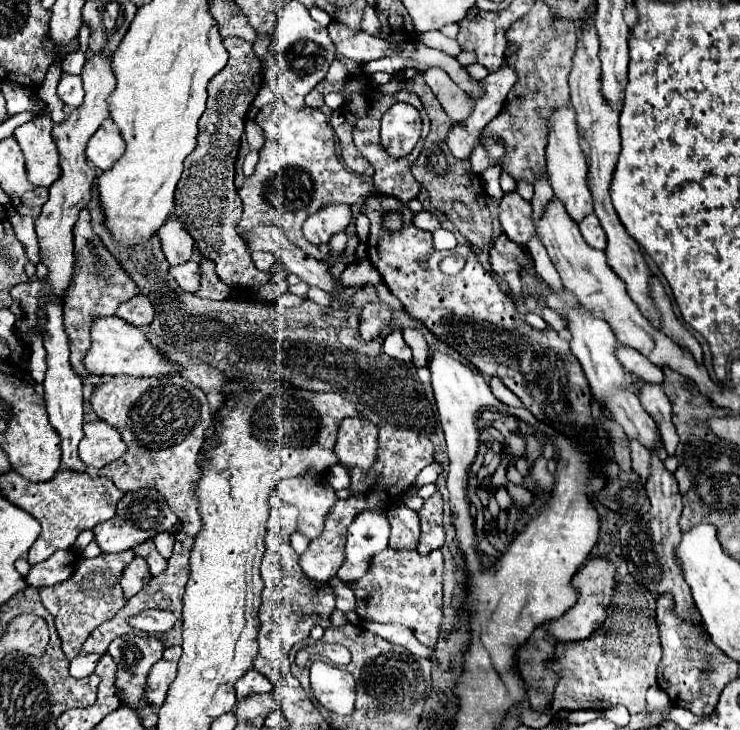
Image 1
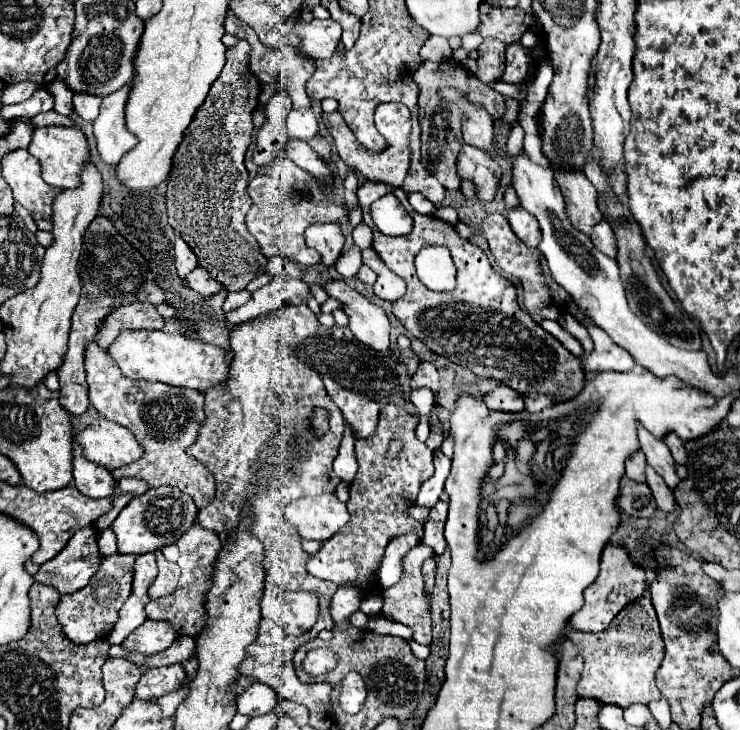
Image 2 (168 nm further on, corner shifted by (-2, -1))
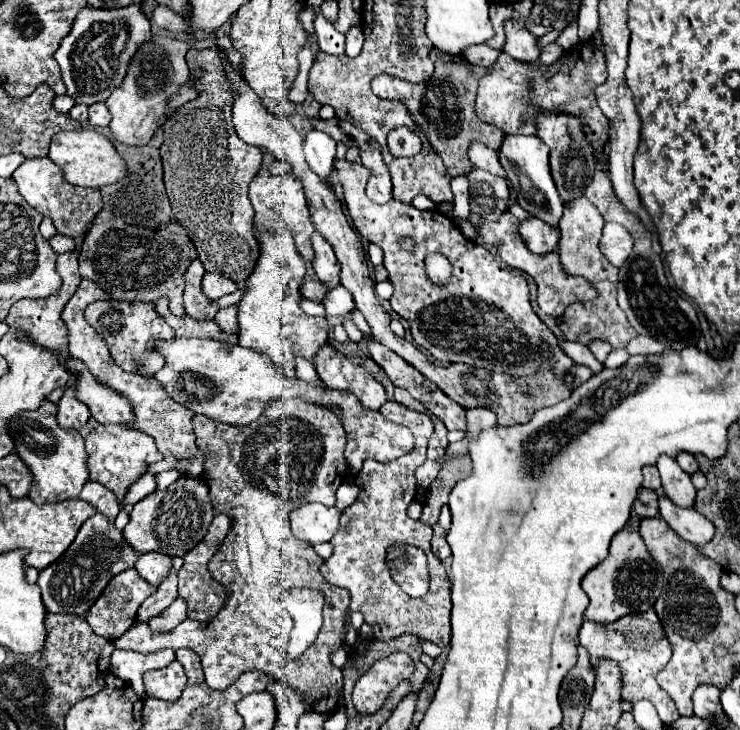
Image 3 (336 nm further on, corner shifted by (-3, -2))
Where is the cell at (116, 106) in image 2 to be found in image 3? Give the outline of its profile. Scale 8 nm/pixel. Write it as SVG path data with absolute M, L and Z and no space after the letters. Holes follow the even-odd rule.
M154 36L144 48L140 48L140 52L136 52L132 64L128 66L128 76L106 100L106 106L112 114L108 128L114 140L126 146L146 146L150 142L164 116L164 100L172 96L172 92L176 92L176 84L188 76L188 66L184 60L188 48L190 44L184 40Z

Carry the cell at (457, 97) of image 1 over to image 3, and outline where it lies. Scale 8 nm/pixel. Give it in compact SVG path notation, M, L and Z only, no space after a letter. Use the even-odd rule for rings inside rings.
M472 142L470 148L468 148L468 158L470 158L470 162L472 162L474 166L478 166L478 168L482 168L482 170L494 174L494 176L506 178L502 166L500 166L500 162L498 162L498 152L492 150L492 148L488 148L486 144L482 144L482 142Z

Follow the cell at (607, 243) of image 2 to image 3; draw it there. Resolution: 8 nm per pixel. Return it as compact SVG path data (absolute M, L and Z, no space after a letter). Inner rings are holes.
M608 222L604 226L604 234L600 238L600 250L616 268L620 268L624 260L630 256L632 244L634 244L632 236L624 226L614 222Z

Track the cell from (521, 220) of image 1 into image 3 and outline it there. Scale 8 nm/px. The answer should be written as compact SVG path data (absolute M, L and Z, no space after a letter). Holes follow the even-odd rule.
M530 216L526 220L520 222L518 228L522 240L526 242L526 246L534 252L534 254L544 254L544 252L552 252L558 246L560 234L554 228L548 228L548 224L544 224L542 220Z

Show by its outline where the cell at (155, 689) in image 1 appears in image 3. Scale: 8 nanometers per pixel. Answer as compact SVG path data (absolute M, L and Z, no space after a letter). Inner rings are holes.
M172 662L162 670L152 670L144 674L146 694L160 700L178 700L186 684L186 674L180 662Z

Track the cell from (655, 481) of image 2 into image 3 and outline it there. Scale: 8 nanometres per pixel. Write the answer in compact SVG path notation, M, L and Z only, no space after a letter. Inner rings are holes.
M660 496L660 516L670 524L672 530L678 532L690 544L702 546L714 536L714 528L708 518L700 516L694 508L680 508L668 496Z

